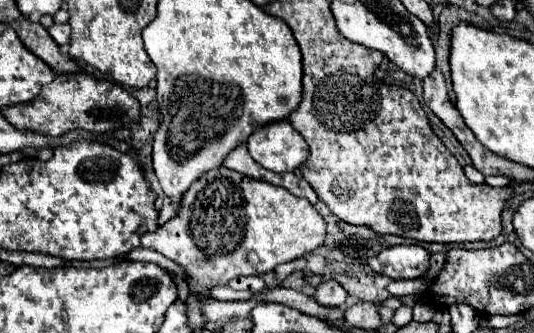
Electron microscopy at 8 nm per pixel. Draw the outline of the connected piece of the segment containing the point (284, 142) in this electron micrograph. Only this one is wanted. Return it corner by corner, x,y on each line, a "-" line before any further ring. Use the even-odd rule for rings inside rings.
286,119
254,129
246,147
256,163
276,173
296,171
310,153
302,135

